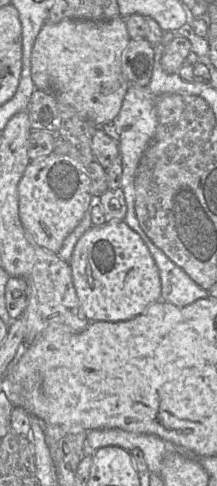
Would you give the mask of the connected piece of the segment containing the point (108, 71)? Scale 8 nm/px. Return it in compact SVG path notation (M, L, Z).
M120 16L108 21L45 22L31 53L35 89L52 93L57 102L73 107L82 118L96 126L113 121L129 87L122 73L122 56L130 40L126 23Z

